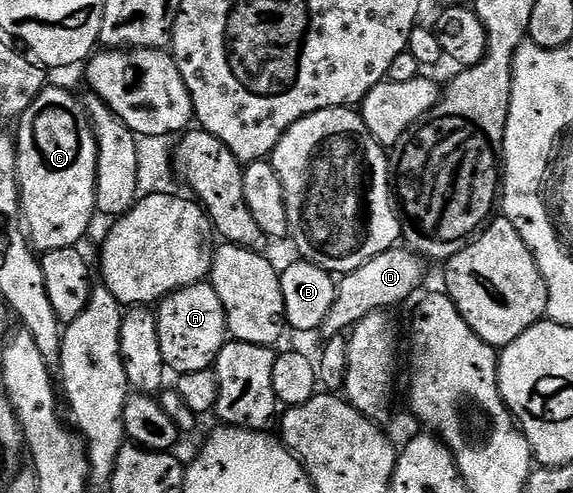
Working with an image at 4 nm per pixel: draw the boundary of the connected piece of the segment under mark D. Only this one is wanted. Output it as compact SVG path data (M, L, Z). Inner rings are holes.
M396 247L365 262L357 270L342 276L337 283L335 304L319 329L322 340L328 341L350 330L366 316L389 310L388 308L409 298L420 285L426 264L420 255L409 248Z

